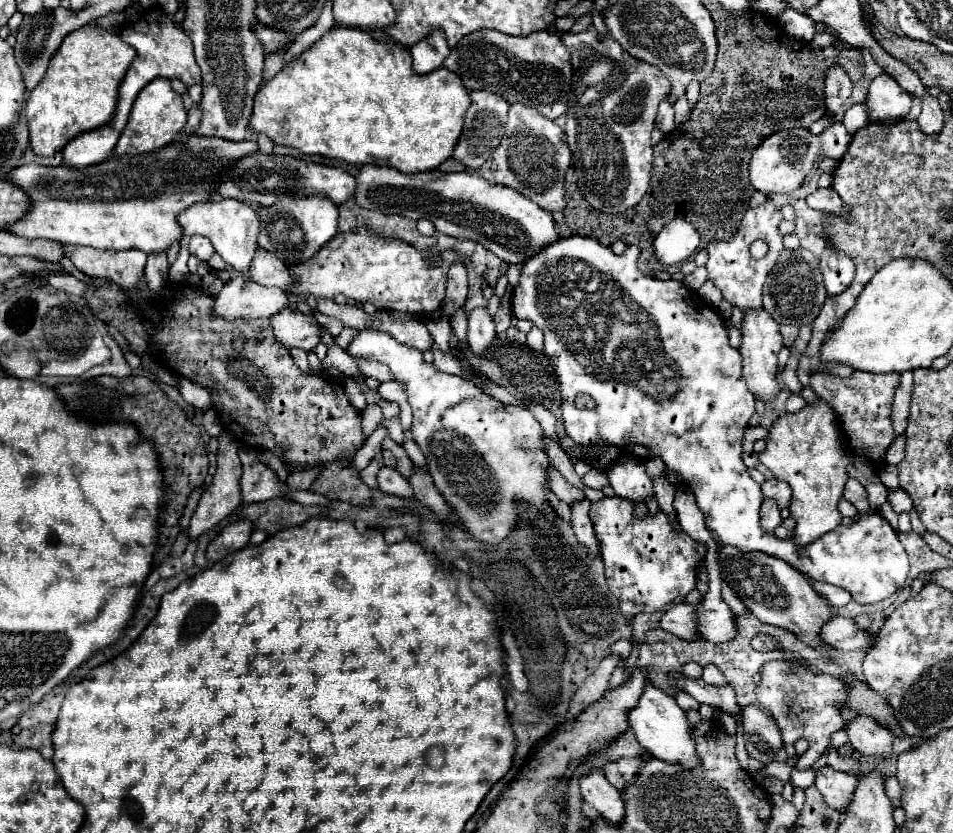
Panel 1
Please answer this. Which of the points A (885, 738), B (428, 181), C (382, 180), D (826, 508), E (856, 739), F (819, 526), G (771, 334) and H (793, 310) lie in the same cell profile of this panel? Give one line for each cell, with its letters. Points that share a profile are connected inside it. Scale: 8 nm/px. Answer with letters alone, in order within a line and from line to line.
A E
B C
D F
G
H

